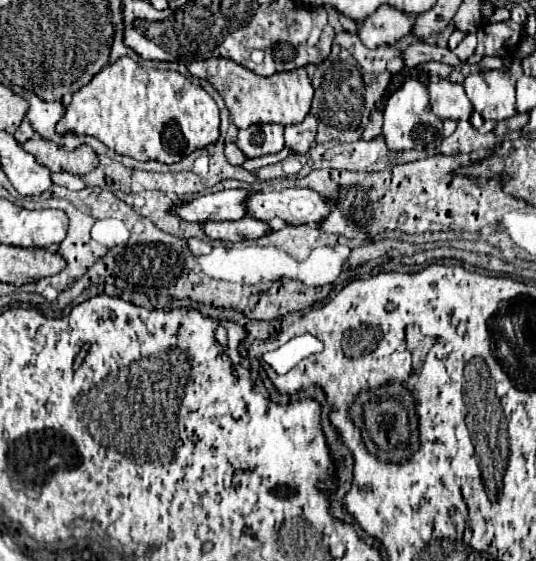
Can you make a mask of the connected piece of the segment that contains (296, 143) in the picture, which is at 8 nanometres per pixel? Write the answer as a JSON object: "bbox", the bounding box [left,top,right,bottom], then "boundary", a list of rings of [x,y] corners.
{"bbox":[285,116,317,154],"boundary":[[[307,116],[303,122],[285,128],[285,146],[289,146],[297,154],[307,154],[317,136],[317,120],[315,116]]]}

